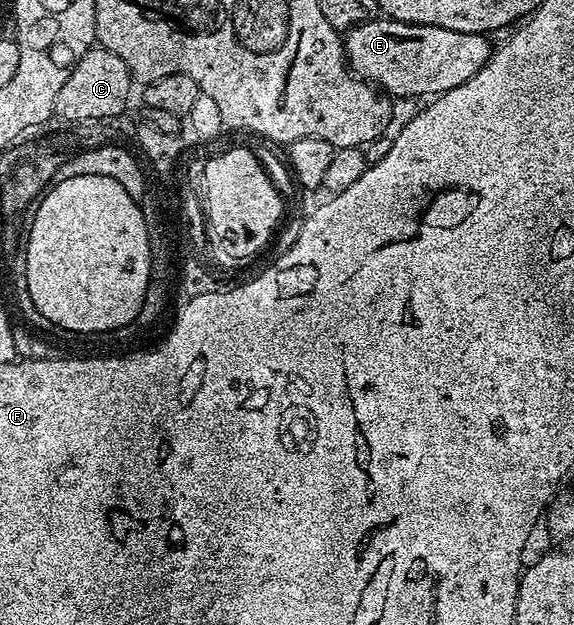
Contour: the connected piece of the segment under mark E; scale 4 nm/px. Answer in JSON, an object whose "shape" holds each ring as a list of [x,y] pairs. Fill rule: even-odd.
{"shape":[[[368,18],[344,36],[346,63],[360,80],[377,86],[391,98],[426,96],[433,98],[452,90],[485,66],[492,44],[480,32],[457,32],[427,24],[405,24],[403,20]]]}

